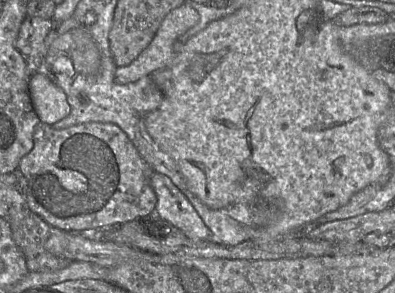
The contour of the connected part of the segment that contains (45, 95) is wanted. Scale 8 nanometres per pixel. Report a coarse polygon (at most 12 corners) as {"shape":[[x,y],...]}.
{"shape":[[32,74],[30,94],[42,123],[71,112],[65,92],[44,74]]}

